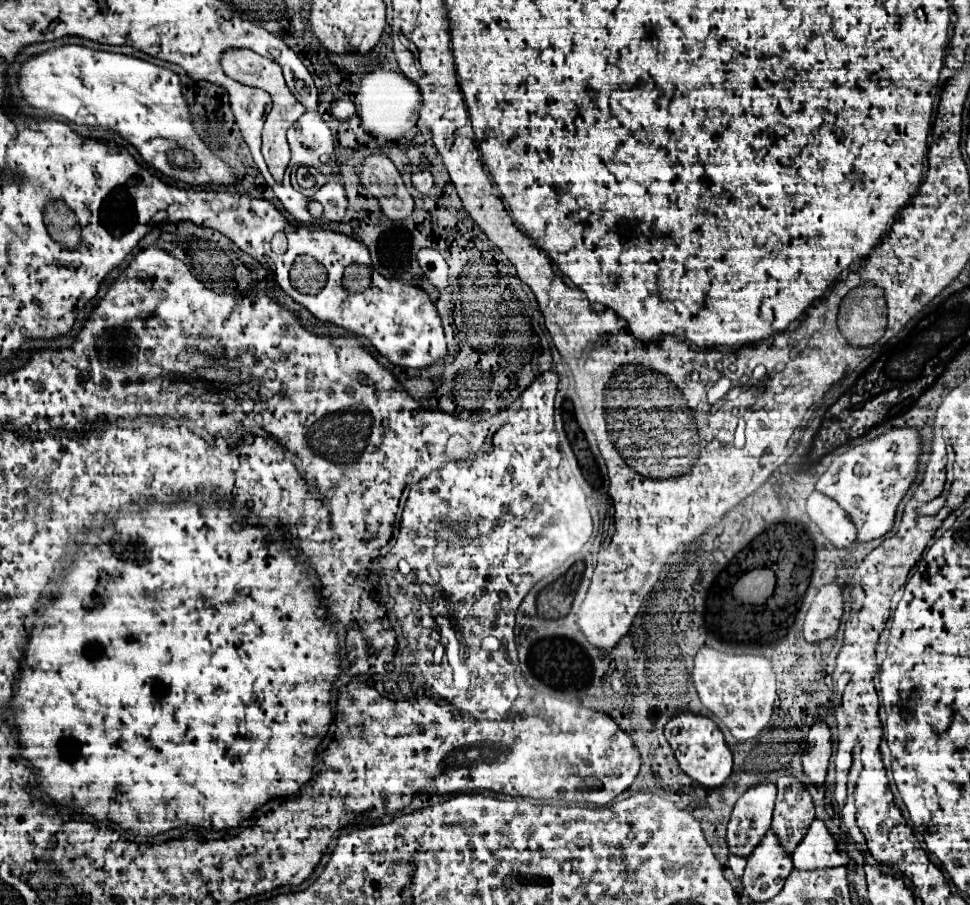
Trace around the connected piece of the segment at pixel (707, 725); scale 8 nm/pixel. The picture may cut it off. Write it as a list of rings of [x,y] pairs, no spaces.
[[[683,712],[683,714],[675,716],[671,720],[671,724],[665,726],[665,736],[675,752],[675,758],[679,762],[681,770],[691,780],[695,780],[697,784],[701,784],[707,790],[719,788],[727,782],[727,778],[731,776],[731,770],[733,770],[731,750],[727,748],[723,734],[713,720],[709,720],[705,716],[691,714],[691,712]]]

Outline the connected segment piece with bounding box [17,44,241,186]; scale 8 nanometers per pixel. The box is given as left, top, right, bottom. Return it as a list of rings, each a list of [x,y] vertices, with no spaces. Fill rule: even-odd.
[[[65,44],[65,46],[51,48],[47,52],[35,54],[29,60],[25,60],[17,74],[17,86],[23,94],[23,100],[33,110],[43,112],[43,116],[47,116],[47,118],[67,120],[75,126],[85,126],[85,128],[107,128],[107,130],[119,134],[121,138],[125,138],[129,144],[133,144],[137,148],[141,158],[147,164],[151,164],[153,170],[161,172],[163,176],[167,176],[171,180],[195,184],[195,186],[213,182],[213,174],[215,174],[215,184],[219,184],[219,186],[237,184],[241,180],[237,176],[235,168],[229,166],[225,160],[221,160],[211,150],[211,146],[197,134],[197,130],[193,126],[191,108],[183,94],[181,78],[179,78],[179,74],[175,74],[167,68],[161,68],[157,64],[151,64],[151,62],[145,62],[141,58],[127,56],[127,54],[99,52],[99,50],[91,50],[87,46]],[[173,148],[187,148],[189,152],[193,152],[199,162],[199,168],[197,170],[173,170],[171,162],[167,160],[167,150],[173,150]]]

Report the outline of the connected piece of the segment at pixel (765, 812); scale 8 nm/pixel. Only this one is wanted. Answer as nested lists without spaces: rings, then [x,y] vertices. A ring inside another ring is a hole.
[[[767,780],[759,786],[749,788],[739,798],[727,826],[727,844],[731,854],[747,858],[763,840],[771,828],[775,794],[775,782]]]

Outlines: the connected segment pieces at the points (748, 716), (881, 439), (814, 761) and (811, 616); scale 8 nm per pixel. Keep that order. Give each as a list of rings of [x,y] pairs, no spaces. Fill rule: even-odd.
[[[701,648],[695,656],[693,682],[703,706],[729,728],[735,740],[751,740],[771,722],[775,702],[775,672],[765,658]]]
[[[909,428],[889,430],[865,444],[839,454],[817,480],[815,490],[833,498],[857,528],[857,544],[885,536],[893,528],[895,510],[915,480],[919,460],[919,436]]]
[[[815,722],[807,736],[807,750],[801,756],[803,772],[811,780],[813,786],[821,786],[825,782],[829,758],[831,758],[829,728],[825,722]]]
[[[835,582],[821,586],[821,590],[817,592],[817,596],[805,616],[803,638],[809,644],[831,638],[839,628],[841,614],[843,614],[841,588]]]

